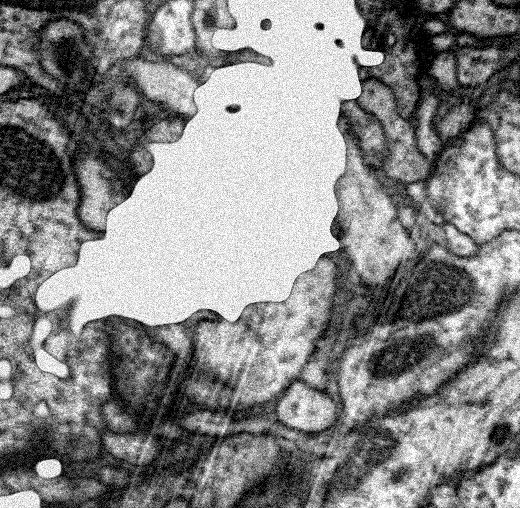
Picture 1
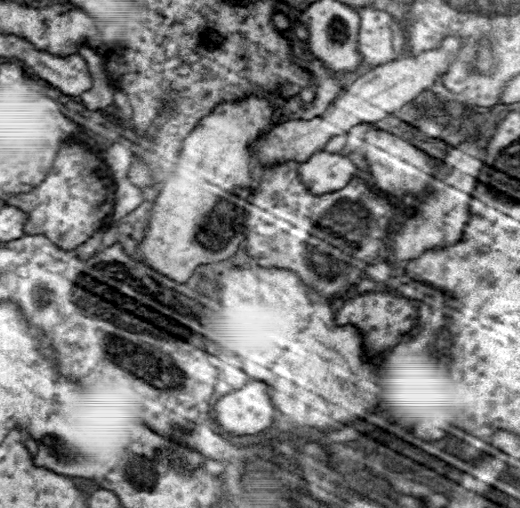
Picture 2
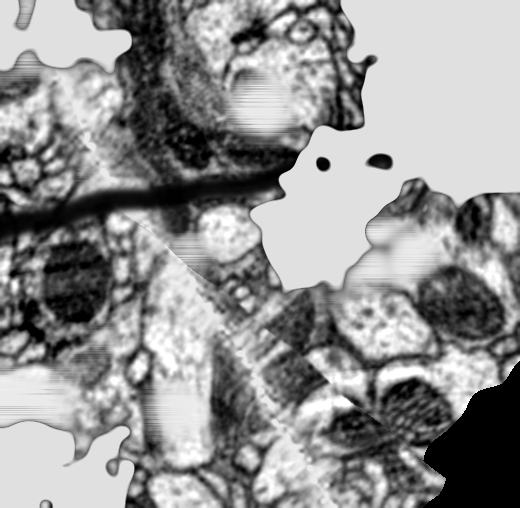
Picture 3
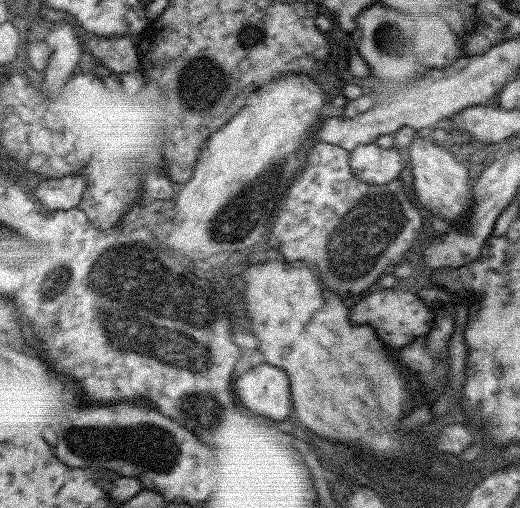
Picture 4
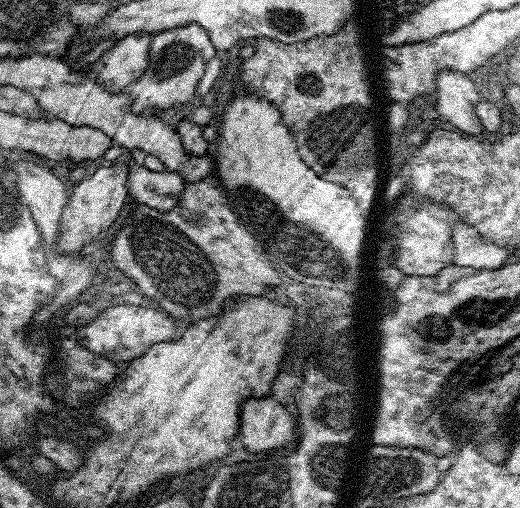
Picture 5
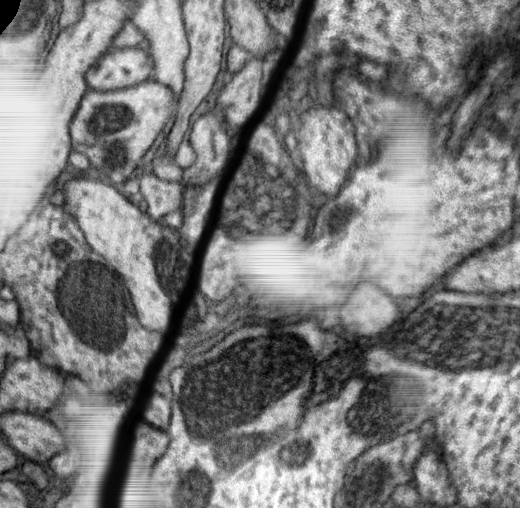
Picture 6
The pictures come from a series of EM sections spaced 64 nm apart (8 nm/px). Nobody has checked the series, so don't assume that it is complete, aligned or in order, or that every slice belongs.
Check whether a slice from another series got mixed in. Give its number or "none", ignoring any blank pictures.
3

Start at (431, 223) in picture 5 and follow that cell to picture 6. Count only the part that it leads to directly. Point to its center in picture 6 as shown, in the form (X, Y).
(151, 440)

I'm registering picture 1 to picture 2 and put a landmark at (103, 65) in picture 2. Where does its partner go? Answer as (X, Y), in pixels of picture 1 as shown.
(443, 58)

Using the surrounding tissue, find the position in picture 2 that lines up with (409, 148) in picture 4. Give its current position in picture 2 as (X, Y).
(368, 144)

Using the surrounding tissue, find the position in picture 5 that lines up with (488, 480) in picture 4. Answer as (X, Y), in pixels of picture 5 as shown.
(36, 495)

